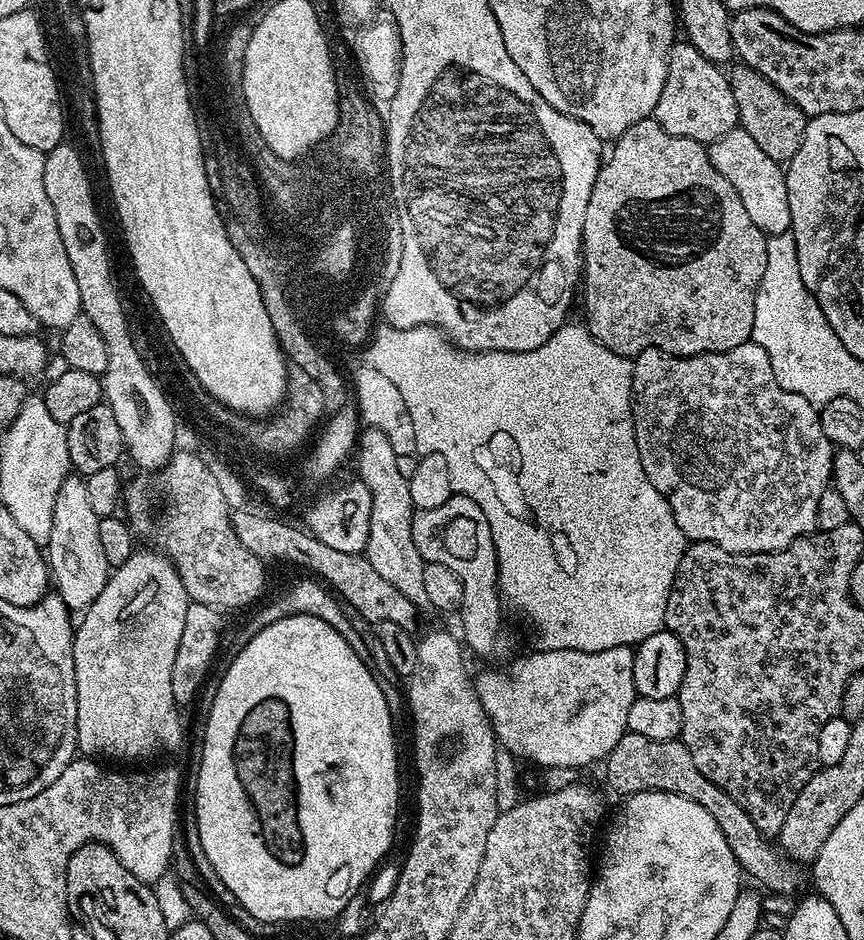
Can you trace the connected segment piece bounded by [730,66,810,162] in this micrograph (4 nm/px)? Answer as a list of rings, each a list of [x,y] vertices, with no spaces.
[[[736,66],[736,69],[730,72],[730,83],[740,115],[739,127],[744,128],[746,134],[750,134],[750,138],[754,138],[754,142],[758,142],[758,146],[762,146],[762,150],[770,154],[770,158],[781,162],[791,160],[802,142],[809,117],[753,68]]]

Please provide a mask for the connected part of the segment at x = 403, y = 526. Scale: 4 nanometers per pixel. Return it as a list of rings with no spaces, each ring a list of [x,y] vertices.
[[[371,426],[365,427],[363,431],[359,433],[358,447],[354,452],[354,460],[356,458],[356,468],[358,471],[359,480],[364,483],[370,490],[372,495],[372,509],[370,510],[370,538],[368,539],[368,547],[366,549],[366,557],[370,564],[374,566],[374,569],[378,570],[378,573],[382,574],[382,577],[386,578],[387,582],[390,582],[392,586],[396,586],[398,590],[406,596],[406,598],[413,601],[417,606],[423,605],[426,601],[426,586],[422,582],[422,570],[424,569],[425,560],[422,558],[422,554],[418,554],[418,546],[414,546],[414,538],[412,537],[412,518],[414,515],[414,509],[412,507],[412,499],[410,498],[410,486],[408,480],[402,478],[402,474],[398,471],[398,456],[394,452],[394,447],[390,444],[390,438],[382,430],[373,428]]]

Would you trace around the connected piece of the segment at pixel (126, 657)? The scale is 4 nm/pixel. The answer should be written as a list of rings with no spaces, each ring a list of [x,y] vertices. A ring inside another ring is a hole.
[[[159,550],[133,552],[120,568],[111,569],[106,586],[98,598],[88,608],[83,609],[84,621],[79,621],[72,637],[74,650],[74,678],[76,679],[76,701],[78,714],[76,715],[76,746],[85,757],[100,758],[109,756],[112,760],[140,760],[143,756],[152,756],[155,752],[168,752],[176,748],[184,740],[184,728],[180,725],[181,709],[174,698],[174,690],[170,690],[170,670],[174,670],[174,654],[178,654],[178,641],[182,639],[182,626],[186,622],[186,610],[189,606],[188,591],[182,584],[182,578],[172,561]]]

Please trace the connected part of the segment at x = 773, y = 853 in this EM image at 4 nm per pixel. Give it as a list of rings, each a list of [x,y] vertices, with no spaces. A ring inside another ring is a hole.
[[[627,731],[618,746],[610,750],[604,766],[609,786],[620,792],[621,797],[639,792],[669,792],[690,798],[690,802],[698,802],[698,806],[702,806],[702,810],[709,812],[710,818],[718,822],[718,830],[722,830],[722,838],[726,838],[726,846],[730,846],[730,854],[734,854],[747,875],[749,872],[761,884],[761,889],[769,888],[776,896],[792,896],[803,886],[804,880],[806,884],[805,869],[778,850],[777,845],[762,835],[754,822],[750,822],[750,814],[746,814],[746,810],[742,810],[742,806],[738,806],[726,790],[710,782],[698,766],[694,766],[694,758],[690,758],[690,750],[686,750],[683,740],[654,742],[654,738],[642,738],[642,734]]]

